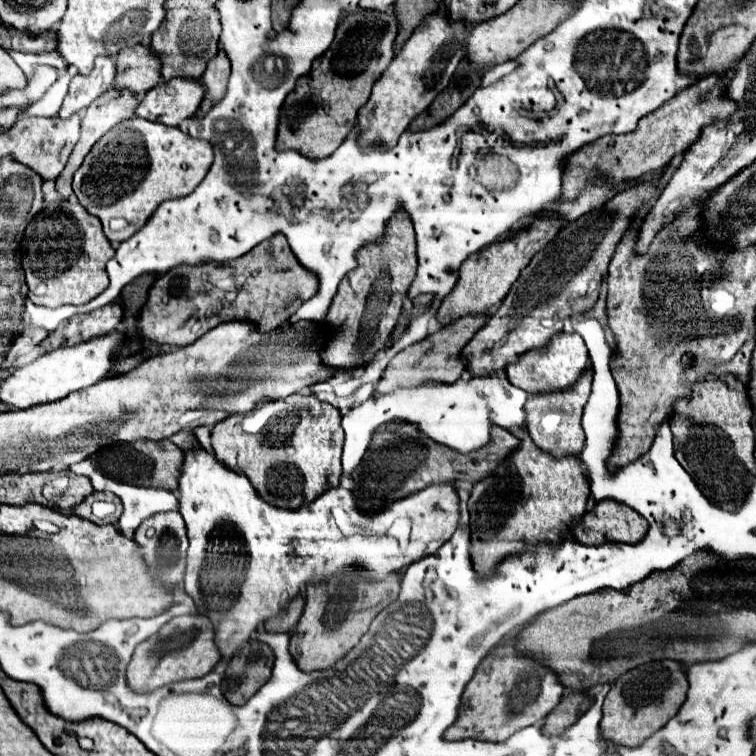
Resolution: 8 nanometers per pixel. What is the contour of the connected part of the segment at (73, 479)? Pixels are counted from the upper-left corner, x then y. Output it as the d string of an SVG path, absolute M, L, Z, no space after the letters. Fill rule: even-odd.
M68 473L70 475L70 489L66 491L68 493L68 499L70 499L70 495L72 495L72 499L76 501L76 503L82 503L84 501L84 491L88 491L88 493L92 493L94 491L92 485L90 485L90 479L88 477L84 477L84 475L74 475L74 473Z

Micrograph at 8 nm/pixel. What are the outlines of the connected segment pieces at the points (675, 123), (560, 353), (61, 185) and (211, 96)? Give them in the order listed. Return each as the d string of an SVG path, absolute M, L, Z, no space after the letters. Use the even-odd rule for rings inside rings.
M708 75L686 87L684 91L676 93L670 101L666 101L658 111L648 113L640 119L638 127L624 135L604 135L588 145L584 145L580 151L570 155L568 167L564 173L564 185L562 185L562 197L574 199L582 185L594 177L594 175L608 175L614 181L624 179L640 179L644 175L656 173L658 169L664 169L670 165L672 157L678 153L684 153L696 137L700 137L700 129L716 123L716 121L728 121L732 113L736 113L736 101L730 101L728 97L728 85L732 75Z
M560 331L556 337L544 347L544 349L534 349L518 357L516 363L506 365L506 375L512 385L524 389L526 393L548 393L548 391L564 391L572 387L582 371L586 369L588 361L588 349L584 345L584 339L578 333L566 333Z
M110 89L108 93L104 93L104 97L98 97L84 113L82 113L82 135L80 135L80 141L76 143L70 159L68 159L68 165L64 167L64 173L60 173L60 177L56 179L56 189L58 193L68 199L68 195L72 193L72 175L74 171L80 167L82 159L86 157L86 153L90 151L90 147L108 131L112 129L116 123L120 123L122 119L128 119L128 117L134 117L136 113L136 105L138 105L138 99L134 93L128 93L128 89L124 89L124 93L118 93L118 89Z
M220 49L216 57L208 61L206 73L202 77L202 83L206 85L206 97L202 101L202 115L212 107L214 101L220 101L224 97L228 77L230 77L230 61L224 49Z

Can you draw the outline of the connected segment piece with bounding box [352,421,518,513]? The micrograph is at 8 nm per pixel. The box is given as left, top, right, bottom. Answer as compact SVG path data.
M390 421L388 425L382 425L378 429L362 463L354 471L352 479L356 483L356 489L352 489L352 493L362 513L378 513L380 509L384 509L384 505L392 503L398 497L412 495L424 489L428 483L430 485L442 481L474 483L478 479L484 479L516 447L518 447L518 439L510 431L494 425L492 441L484 449L476 449L472 453L462 455L452 449L444 449L444 445L436 445L436 441L424 437L424 433L420 433L420 429L412 423Z

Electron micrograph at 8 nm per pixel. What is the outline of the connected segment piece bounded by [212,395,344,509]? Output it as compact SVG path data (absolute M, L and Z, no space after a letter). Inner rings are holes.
M292 395L288 397L288 405L300 407L288 407L296 409L296 417L292 417L292 433L288 433L288 437L284 437L280 445L268 447L264 443L264 435L252 437L250 433L244 433L238 427L240 419L236 413L214 425L212 447L216 457L224 461L230 469L242 471L250 479L258 495L270 505L296 509L304 503L314 501L326 489L338 487L342 475L340 457L344 445L344 431L340 427L340 411L330 403L316 399L314 395Z

